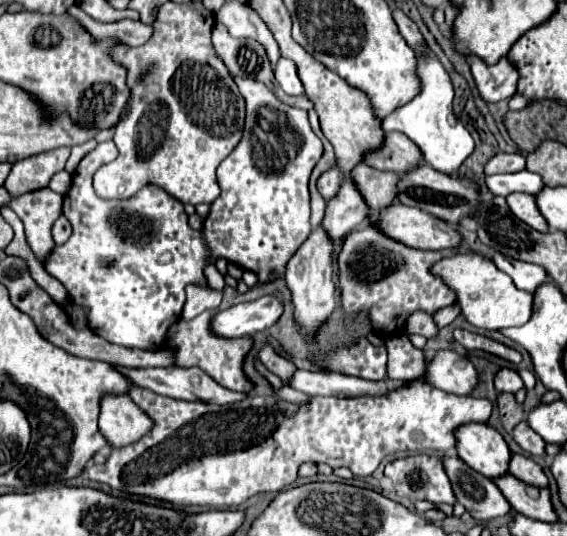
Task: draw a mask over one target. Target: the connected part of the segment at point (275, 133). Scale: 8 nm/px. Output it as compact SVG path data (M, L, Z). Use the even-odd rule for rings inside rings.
M235 77L235 81L239 83L239 91L247 101L247 121L243 139L217 167L217 181L223 189L221 195L211 203L211 211L205 217L203 239L199 231L189 227L184 205L157 185L145 185L133 197L123 201L101 199L95 195L91 187L93 173L118 155L112 140L97 145L81 159L71 189L63 201L63 213L69 219L73 233L67 243L61 247L57 245L55 251L45 259L45 269L67 287L73 303L89 307L89 327L105 341L137 349L163 349L171 325L179 321L186 301L185 287L193 281L203 281L203 267L207 257L225 257L243 269L255 271L259 281L267 283L273 281L271 271L277 271L279 277L283 277L287 261L309 237L311 225L307 183L315 163L323 153L321 139L313 135L307 121L307 111L281 103L265 85L257 81L241 77ZM119 215L139 215L139 223L121 227L117 223Z

